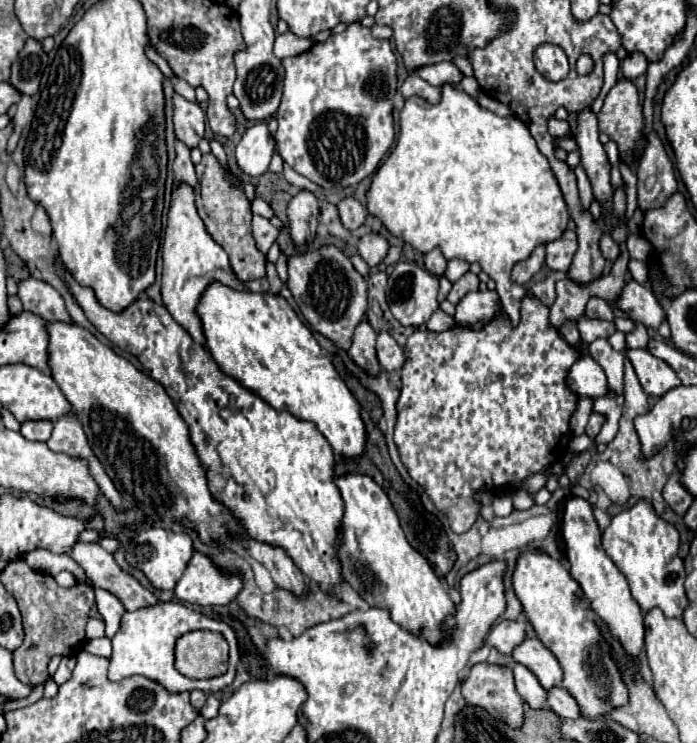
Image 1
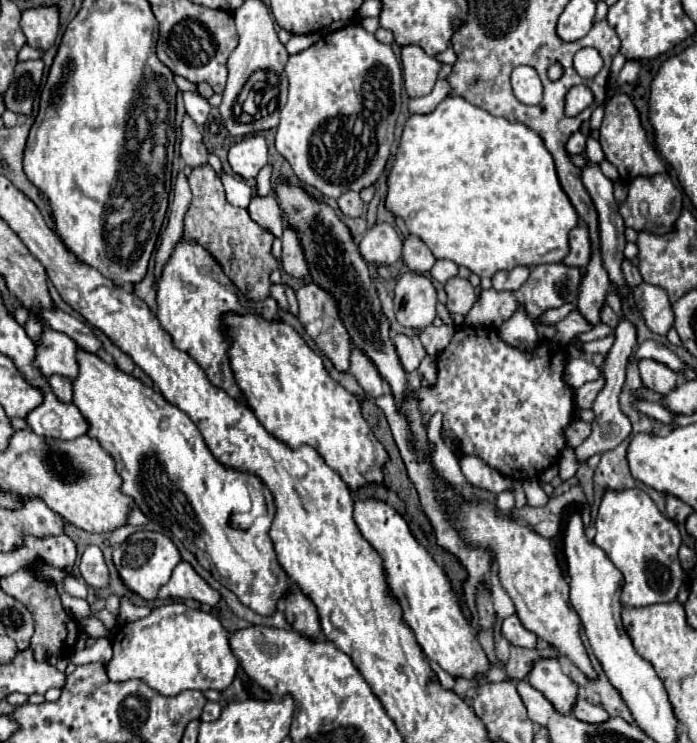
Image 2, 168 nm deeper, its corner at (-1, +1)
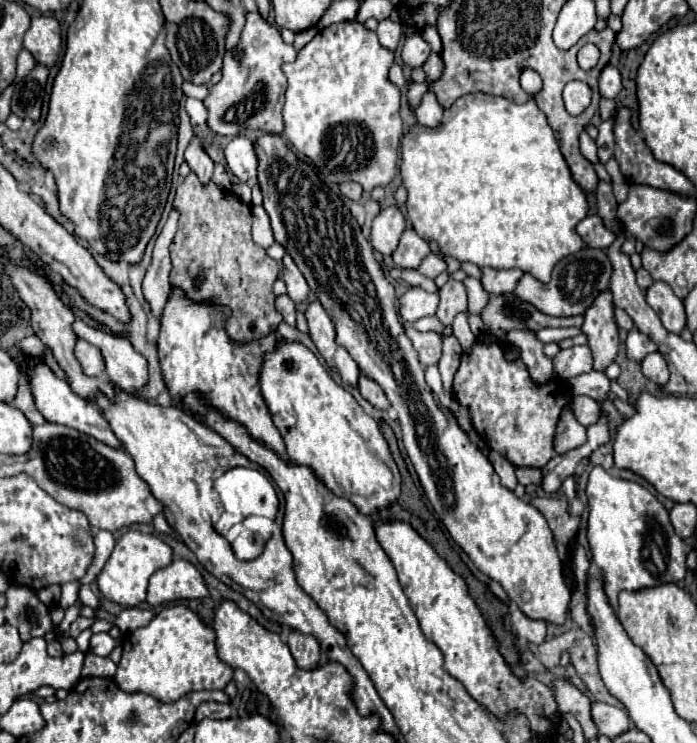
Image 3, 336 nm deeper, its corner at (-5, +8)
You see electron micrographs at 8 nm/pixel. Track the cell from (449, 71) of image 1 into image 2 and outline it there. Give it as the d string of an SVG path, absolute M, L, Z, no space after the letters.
M405 46L401 50L401 62L405 60L405 88L411 98L425 96L433 90L433 84L437 82L437 74L441 70L441 62L427 56L417 46Z

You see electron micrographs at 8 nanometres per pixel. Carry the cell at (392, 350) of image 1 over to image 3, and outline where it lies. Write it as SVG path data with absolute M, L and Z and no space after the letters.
M407 329L407 337L411 339L415 351L419 353L419 361L423 367L437 365L441 357L441 337L433 331L419 333L415 329Z

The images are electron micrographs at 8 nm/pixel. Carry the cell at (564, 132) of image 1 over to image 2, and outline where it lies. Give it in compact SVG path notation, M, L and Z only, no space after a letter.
M573 132L567 140L567 152L569 154L581 154L585 148L585 136L581 132Z

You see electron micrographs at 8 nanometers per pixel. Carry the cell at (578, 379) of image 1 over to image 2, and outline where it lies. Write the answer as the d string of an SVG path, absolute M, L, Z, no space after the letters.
M569 358L563 376L565 376L565 382L567 382L573 390L577 390L577 388L581 388L585 382L597 380L597 378L601 376L601 370L599 370L595 364L591 364L589 360L585 360L585 358Z

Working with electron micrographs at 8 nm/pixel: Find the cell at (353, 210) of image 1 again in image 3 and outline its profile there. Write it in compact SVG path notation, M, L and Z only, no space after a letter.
M345 181L345 183L341 183L339 189L341 189L341 193L343 193L345 197L349 197L349 199L353 199L353 201L359 201L361 195L363 195L361 185L357 185L357 183L353 183L353 181Z

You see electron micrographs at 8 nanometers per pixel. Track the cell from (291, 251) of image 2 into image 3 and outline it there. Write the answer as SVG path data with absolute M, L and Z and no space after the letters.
M289 253L283 257L283 275L281 279L285 281L287 285L287 295L291 297L293 303L303 303L309 299L311 291L309 291L309 285L305 281L305 277L301 275L301 271L297 269L297 265L293 263L293 259L289 257Z

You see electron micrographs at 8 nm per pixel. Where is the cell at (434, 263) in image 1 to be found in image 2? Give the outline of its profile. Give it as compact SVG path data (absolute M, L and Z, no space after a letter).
M415 236L405 238L405 242L403 242L403 260L409 266L409 270L421 272L421 274L429 272L433 268L433 264L437 262L437 258L433 256L433 252L429 252L425 242L421 242Z

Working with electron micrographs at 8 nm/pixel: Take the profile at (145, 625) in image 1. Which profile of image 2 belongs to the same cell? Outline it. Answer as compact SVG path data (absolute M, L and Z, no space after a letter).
M183 602L163 604L155 608L149 616L135 622L127 622L125 628L117 630L111 644L113 644L113 658L105 664L109 680L125 682L131 678L139 678L163 696L177 696L185 690L209 690L209 688L221 692L233 682L239 666L229 646L229 632L221 626L221 622L213 614L193 610Z

